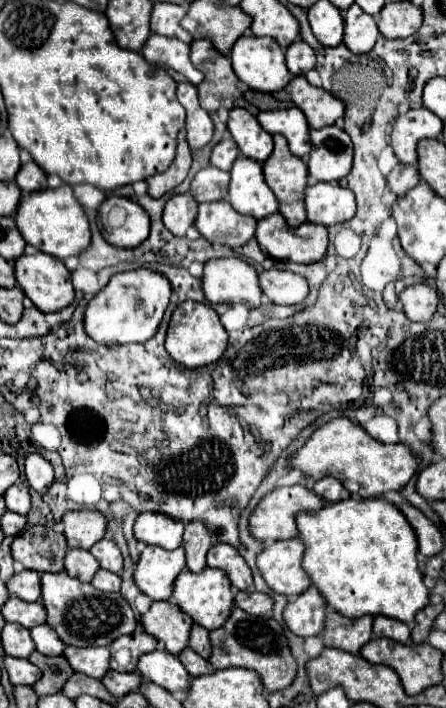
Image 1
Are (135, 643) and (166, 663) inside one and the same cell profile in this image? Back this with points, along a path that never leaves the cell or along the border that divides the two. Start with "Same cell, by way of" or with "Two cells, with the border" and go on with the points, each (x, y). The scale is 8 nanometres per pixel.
Two cells, with the border (135, 672), (139, 658), (143, 654), (154, 652), (157, 649)

